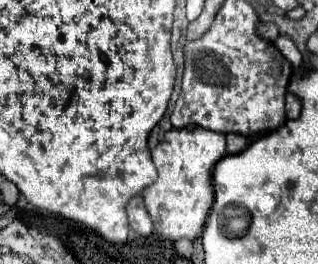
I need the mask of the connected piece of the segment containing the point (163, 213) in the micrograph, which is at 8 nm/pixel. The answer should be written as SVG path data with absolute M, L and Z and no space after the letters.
M203 127L171 129L151 151L151 155L159 175L153 185L143 189L143 197L155 233L169 241L195 241L201 235L209 209L213 205L211 171L215 163L225 155L225 135L203 131Z

